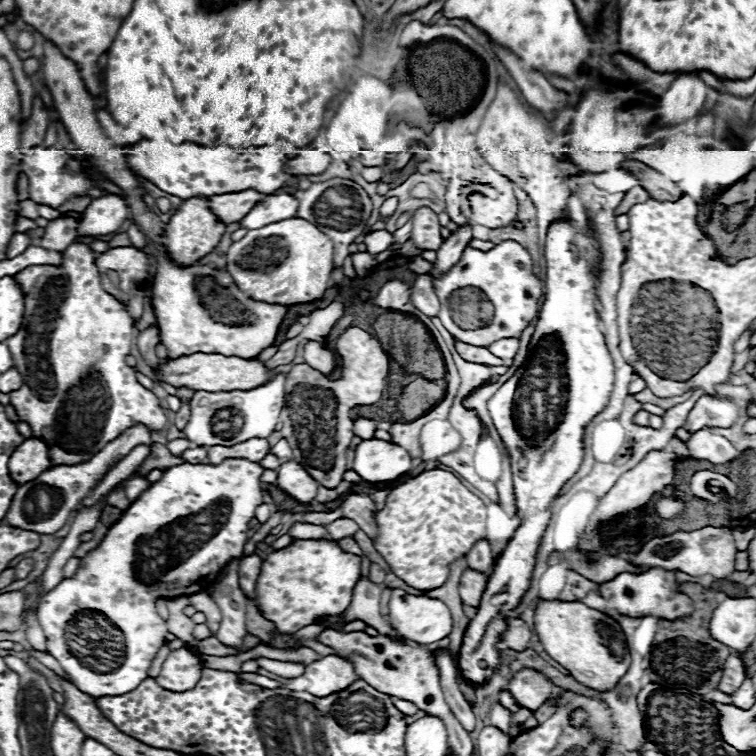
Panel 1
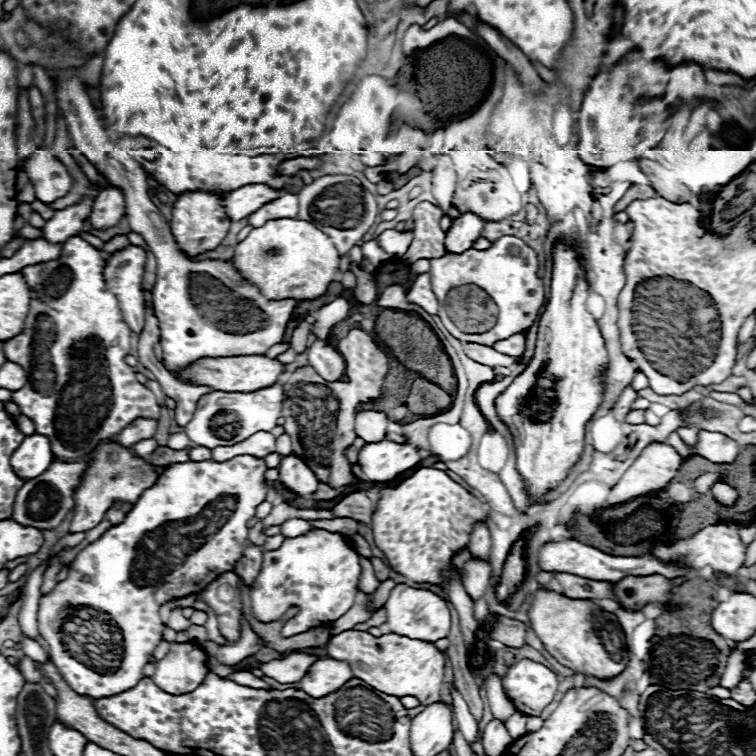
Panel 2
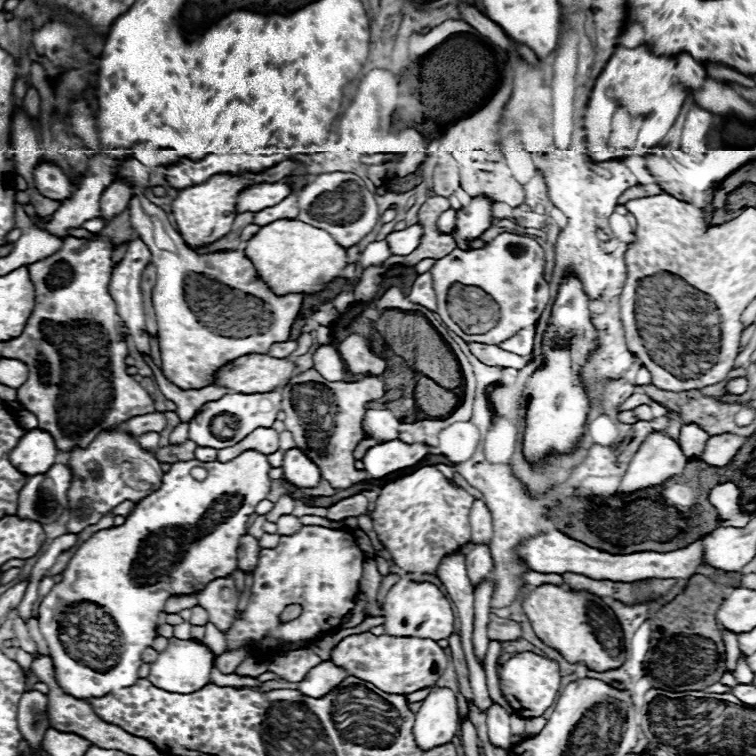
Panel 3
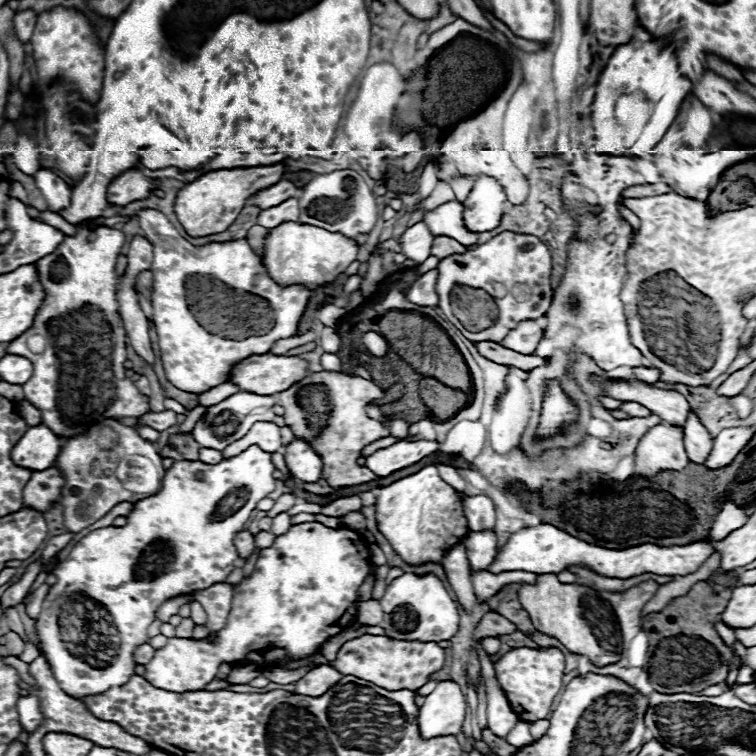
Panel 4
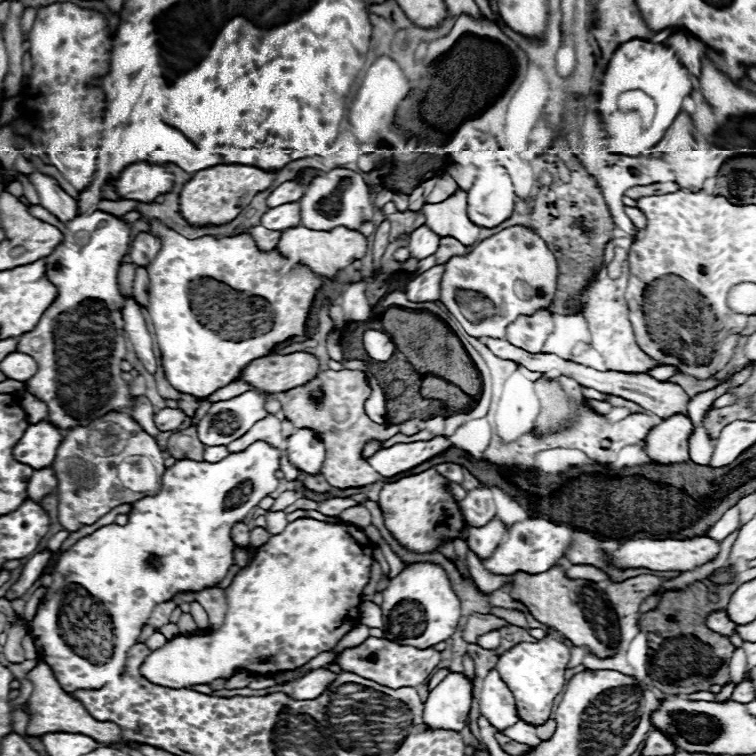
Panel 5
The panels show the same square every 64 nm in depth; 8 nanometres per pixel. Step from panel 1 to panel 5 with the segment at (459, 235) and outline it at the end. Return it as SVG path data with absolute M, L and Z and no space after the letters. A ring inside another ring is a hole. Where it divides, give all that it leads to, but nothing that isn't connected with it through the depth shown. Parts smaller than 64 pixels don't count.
M492 162L482 165L468 190L468 216L478 226L494 228L512 216L516 194L504 166Z

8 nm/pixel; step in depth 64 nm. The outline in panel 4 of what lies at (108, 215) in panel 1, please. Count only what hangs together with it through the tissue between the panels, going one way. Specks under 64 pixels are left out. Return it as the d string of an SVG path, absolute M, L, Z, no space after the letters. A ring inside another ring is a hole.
M130 168L122 172L110 186L106 200L116 206L126 206L134 200L144 200L154 190L154 180L146 176L140 168Z

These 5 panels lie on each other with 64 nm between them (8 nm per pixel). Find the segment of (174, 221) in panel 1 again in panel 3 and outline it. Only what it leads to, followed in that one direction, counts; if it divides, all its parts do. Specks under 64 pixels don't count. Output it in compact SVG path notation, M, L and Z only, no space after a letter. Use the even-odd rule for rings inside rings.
M284 160L264 172L258 172L258 174L242 174L242 176L230 176L230 174L214 174L210 180L202 182L202 184L196 184L196 186L190 186L190 188L184 188L178 192L176 200L172 202L172 214L174 214L174 220L178 224L178 232L182 234L182 238L186 240L186 244L190 244L192 248L196 246L202 246L202 244L210 244L218 238L222 238L224 234L230 232L232 228L232 222L236 218L236 200L238 200L238 194L252 186L252 184L262 184L262 182L278 182L282 180L284 176L292 174L296 162L292 160Z

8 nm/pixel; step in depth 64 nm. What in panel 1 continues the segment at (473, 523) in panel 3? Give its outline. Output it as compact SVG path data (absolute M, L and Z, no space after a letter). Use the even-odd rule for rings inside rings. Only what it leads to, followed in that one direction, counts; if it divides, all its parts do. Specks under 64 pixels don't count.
M482 538L482 540L474 542L474 546L472 546L470 552L466 554L466 558L468 558L468 566L470 566L470 568L478 568L478 570L486 572L486 570L492 566L492 562L494 562L488 540Z

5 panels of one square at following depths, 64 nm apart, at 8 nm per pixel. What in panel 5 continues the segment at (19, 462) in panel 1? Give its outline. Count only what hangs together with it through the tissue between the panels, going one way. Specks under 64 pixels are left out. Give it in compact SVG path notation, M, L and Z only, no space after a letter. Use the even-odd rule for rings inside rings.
M42 420L26 428L22 440L14 446L14 458L22 464L30 464L34 470L42 470L54 462L60 444L60 428L48 420Z

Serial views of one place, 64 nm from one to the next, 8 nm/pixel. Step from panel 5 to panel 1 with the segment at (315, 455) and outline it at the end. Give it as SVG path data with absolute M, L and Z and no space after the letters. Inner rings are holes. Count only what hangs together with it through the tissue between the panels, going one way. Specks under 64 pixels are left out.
M294 460L280 464L276 484L286 494L290 494L292 498L296 498L296 500L300 500L304 504L310 504L314 500L316 488L318 488L318 482L304 470L302 464L298 464Z

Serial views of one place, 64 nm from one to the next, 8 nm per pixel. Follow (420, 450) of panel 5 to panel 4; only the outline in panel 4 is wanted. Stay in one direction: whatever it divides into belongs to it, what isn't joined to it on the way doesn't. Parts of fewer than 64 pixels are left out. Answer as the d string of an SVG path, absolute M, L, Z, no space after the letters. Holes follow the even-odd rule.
M418 440L418 442L398 442L398 444L392 444L388 448L380 448L376 450L372 456L366 458L366 466L386 478L390 476L392 472L396 470L402 470L402 468L408 468L416 462L420 462L422 458L434 454L438 450L438 442L436 440Z

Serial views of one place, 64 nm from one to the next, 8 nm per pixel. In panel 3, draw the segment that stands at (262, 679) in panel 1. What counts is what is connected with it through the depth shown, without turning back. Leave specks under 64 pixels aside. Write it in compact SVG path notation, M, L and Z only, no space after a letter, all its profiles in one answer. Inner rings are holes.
M214 670L210 674L210 682L216 686L260 686L256 682L256 678L240 678L236 674L220 674L218 670Z

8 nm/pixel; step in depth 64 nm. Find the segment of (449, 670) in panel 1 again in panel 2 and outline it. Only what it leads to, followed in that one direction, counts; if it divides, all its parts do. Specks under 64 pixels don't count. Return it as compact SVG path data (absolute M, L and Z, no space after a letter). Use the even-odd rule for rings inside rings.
M458 690L452 692L452 698L454 698L454 702L452 702L452 706L454 706L454 726L462 732L464 740L472 746L472 744L476 742L476 736L478 736L476 720L474 720L474 716L470 714L470 710L468 710L466 702L462 700L462 696L460 696Z

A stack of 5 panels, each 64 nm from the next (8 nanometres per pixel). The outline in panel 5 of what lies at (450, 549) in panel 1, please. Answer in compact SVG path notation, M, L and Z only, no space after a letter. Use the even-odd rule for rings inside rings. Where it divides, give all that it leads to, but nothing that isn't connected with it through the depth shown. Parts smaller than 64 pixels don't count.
M436 468L418 474L398 474L396 480L384 484L378 504L384 512L386 528L412 552L434 552L438 538L456 538L464 522L446 480L436 472Z

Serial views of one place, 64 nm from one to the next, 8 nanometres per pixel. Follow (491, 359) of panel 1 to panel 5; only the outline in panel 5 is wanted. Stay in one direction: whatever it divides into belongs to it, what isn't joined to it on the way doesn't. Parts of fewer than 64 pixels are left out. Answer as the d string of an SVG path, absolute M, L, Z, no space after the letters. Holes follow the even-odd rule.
M506 336L504 338L486 338L482 342L494 354L498 354L500 358L510 358L510 360L518 362L520 366L524 366L524 368L528 368L532 372L554 372L554 376L574 378L582 386L588 386L588 388L594 388L598 392L614 394L614 396L626 398L630 402L636 402L642 408L646 408L650 414L656 414L660 418L672 416L674 412L686 412L686 406L688 406L688 400L690 400L690 396L684 392L682 386L672 384L672 382L662 382L662 380L656 380L652 376L622 376L618 372L598 372L598 370L588 368L584 364L578 364L578 362L572 362L572 360L564 360L564 358L560 358L556 354L530 354L530 352L524 352L522 348L518 348L518 346L512 346L506 340Z

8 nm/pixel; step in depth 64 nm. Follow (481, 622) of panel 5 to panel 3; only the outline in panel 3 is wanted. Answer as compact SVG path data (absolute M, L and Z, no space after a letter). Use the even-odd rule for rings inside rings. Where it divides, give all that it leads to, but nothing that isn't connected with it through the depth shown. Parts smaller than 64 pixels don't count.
M490 614L490 622L488 622L488 638L490 640L516 640L522 636L522 630L516 622L500 618L496 614Z

